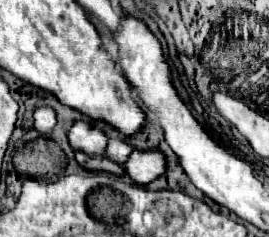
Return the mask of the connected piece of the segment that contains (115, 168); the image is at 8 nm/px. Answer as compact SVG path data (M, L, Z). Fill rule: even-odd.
M76 152L76 160L90 172L108 172L108 174L116 174L116 176L124 174L124 168L120 164L108 160L106 156L86 156L82 152Z

